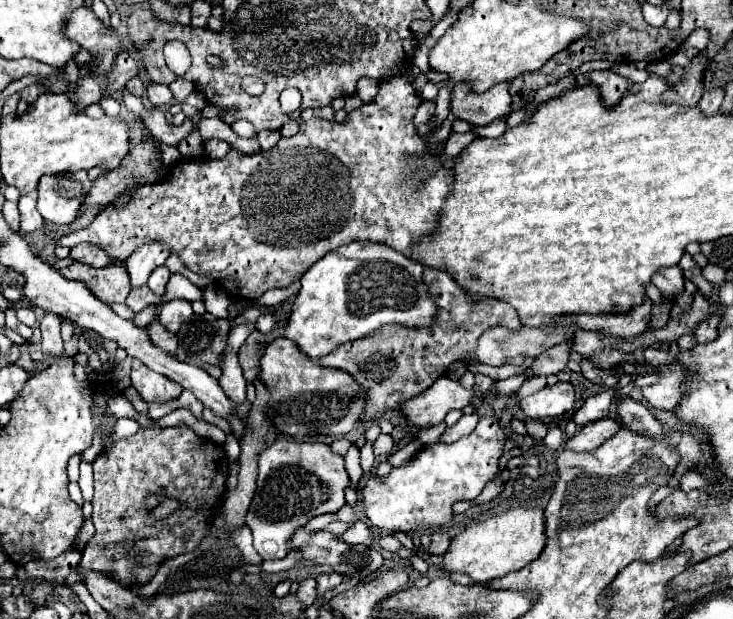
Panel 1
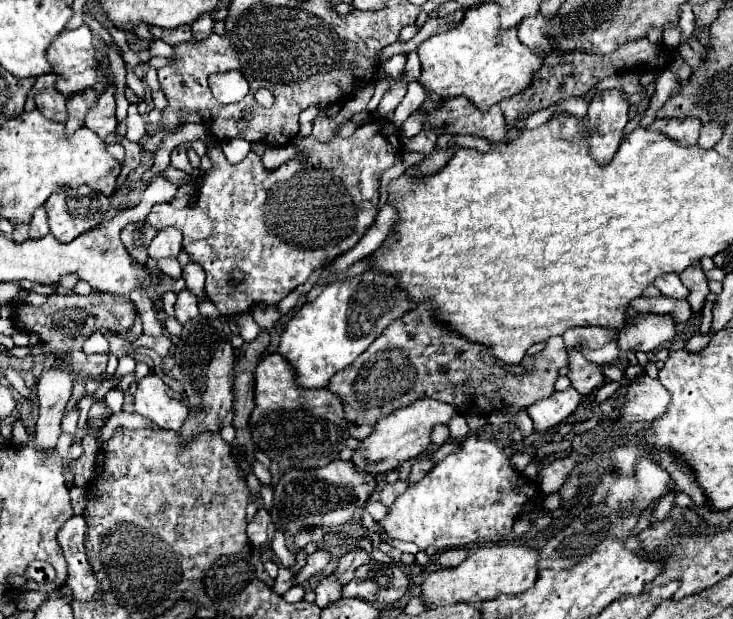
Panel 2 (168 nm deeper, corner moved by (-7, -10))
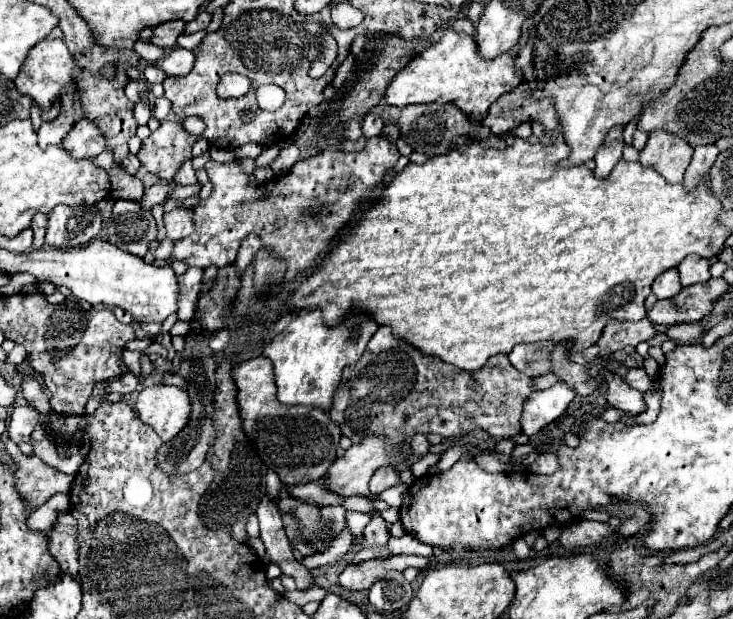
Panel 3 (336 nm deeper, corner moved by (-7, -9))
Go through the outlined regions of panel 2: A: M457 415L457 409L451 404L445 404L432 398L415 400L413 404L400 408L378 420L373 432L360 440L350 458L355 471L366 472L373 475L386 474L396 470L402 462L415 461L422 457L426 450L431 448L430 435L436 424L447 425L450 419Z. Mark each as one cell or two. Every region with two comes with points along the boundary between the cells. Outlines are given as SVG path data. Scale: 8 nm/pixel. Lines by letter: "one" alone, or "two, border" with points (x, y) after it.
A: one

